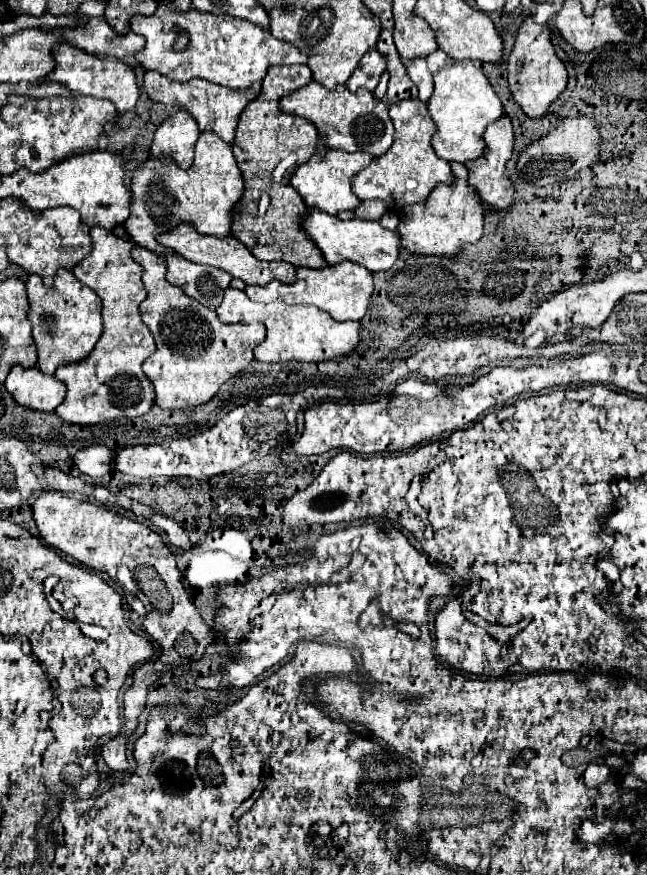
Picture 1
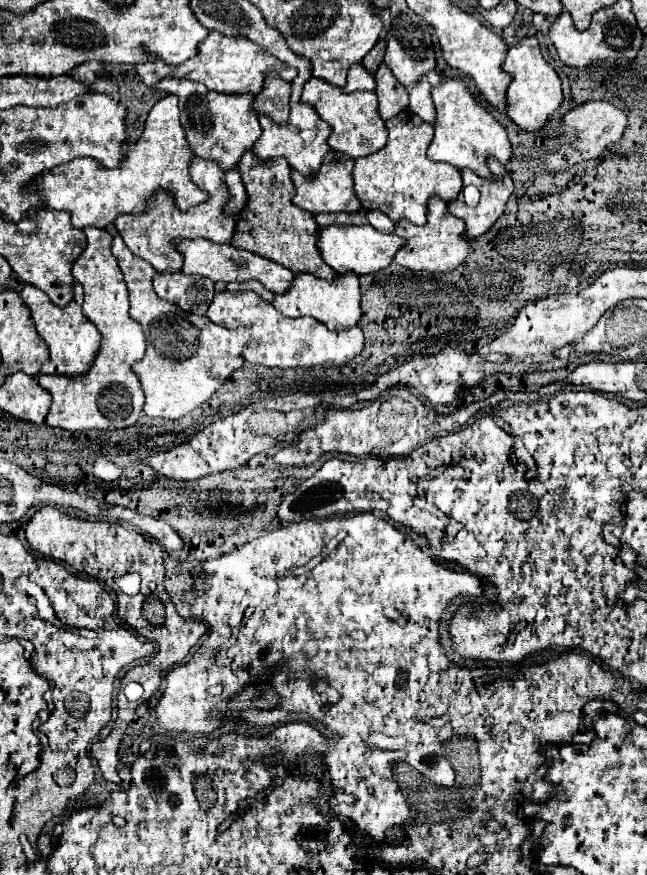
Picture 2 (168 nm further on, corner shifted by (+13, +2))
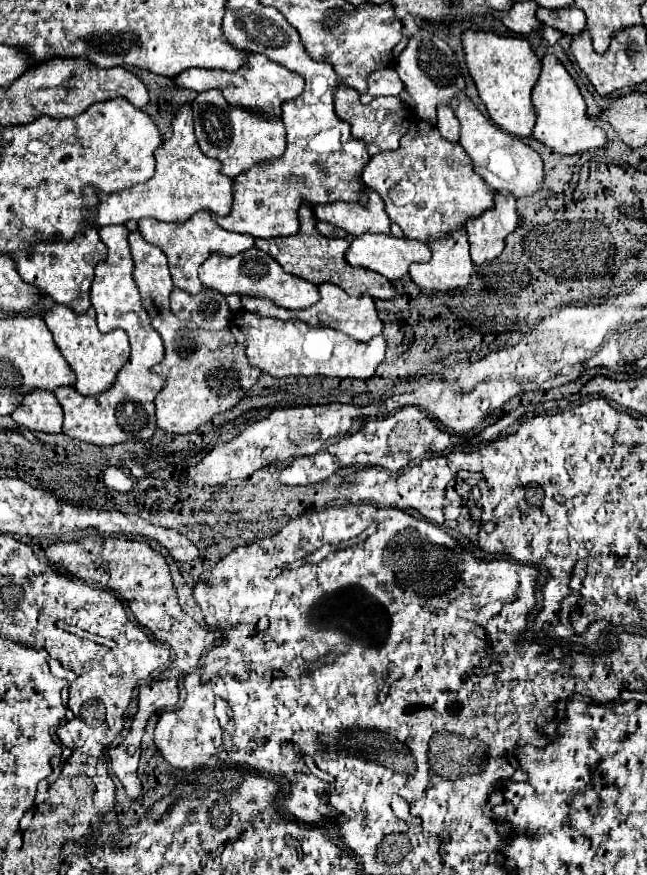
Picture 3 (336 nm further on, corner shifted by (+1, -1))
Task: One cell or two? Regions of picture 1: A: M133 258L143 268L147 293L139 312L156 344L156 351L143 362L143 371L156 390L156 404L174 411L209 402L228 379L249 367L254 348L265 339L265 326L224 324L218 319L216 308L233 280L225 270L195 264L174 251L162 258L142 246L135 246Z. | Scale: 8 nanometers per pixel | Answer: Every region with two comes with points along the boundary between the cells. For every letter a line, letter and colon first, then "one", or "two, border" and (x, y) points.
A: two, border (163, 257), (166, 267), (165, 277), (173, 284), (178, 285), (188, 295), (214, 311)

